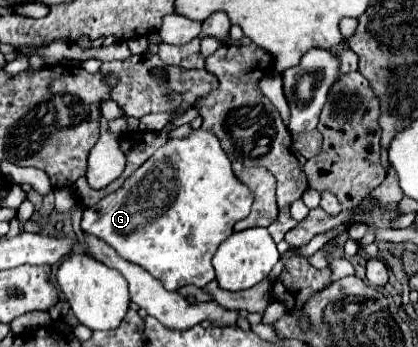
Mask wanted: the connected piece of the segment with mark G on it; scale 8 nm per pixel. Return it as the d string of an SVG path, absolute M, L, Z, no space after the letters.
M199 127L185 139L169 139L115 193L103 197L93 207L87 207L83 211L81 231L105 241L127 261L147 269L167 291L177 291L185 285L205 287L215 279L211 257L233 233L233 225L249 215L251 205L253 193L235 177L231 159L223 151L221 141L215 133Z

